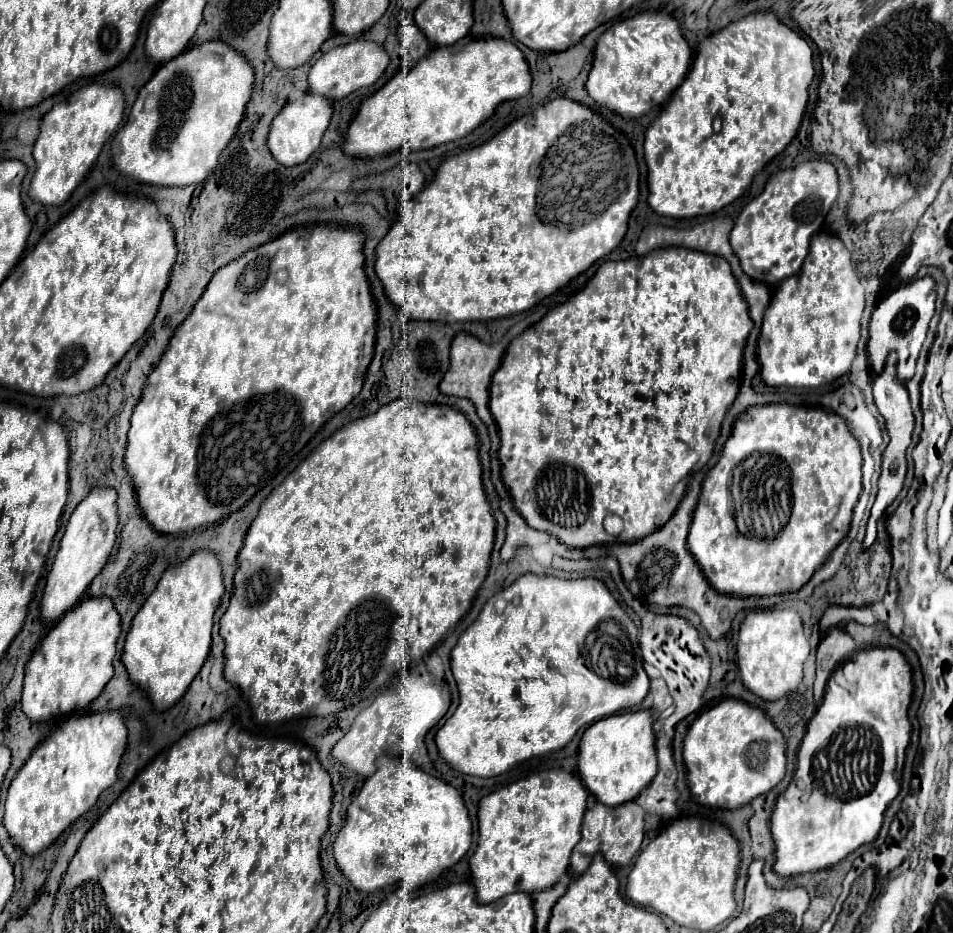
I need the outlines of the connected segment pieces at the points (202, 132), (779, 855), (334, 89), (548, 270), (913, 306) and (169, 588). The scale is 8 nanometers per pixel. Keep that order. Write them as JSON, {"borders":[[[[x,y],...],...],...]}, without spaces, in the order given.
{"borders":[[[[207,41],[203,45],[191,47],[177,55],[175,59],[163,63],[157,73],[141,87],[135,99],[127,123],[117,131],[111,141],[111,161],[127,177],[159,187],[187,187],[197,185],[207,179],[215,169],[219,153],[227,147],[231,137],[243,119],[245,105],[251,99],[253,89],[253,69],[247,59],[221,41]]],[[[871,647],[857,651],[853,659],[841,663],[825,691],[823,705],[811,717],[807,733],[799,745],[799,773],[777,797],[771,813],[771,835],[775,843],[773,871],[781,877],[813,873],[845,859],[857,847],[877,839],[883,813],[899,793],[905,749],[909,745],[911,723],[907,709],[911,703],[911,667],[901,651],[891,647]]],[[[353,41],[327,51],[323,57],[319,57],[313,63],[307,77],[309,91],[317,95],[325,95],[327,99],[343,99],[361,87],[373,85],[383,75],[387,65],[389,65],[389,55],[385,53],[383,47],[371,41]]],[[[555,99],[547,105],[539,107],[531,115],[523,115],[513,121],[509,127],[499,131],[491,141],[467,149],[455,157],[445,159],[435,171],[433,181],[412,199],[403,201],[398,207],[398,218],[392,224],[389,233],[381,239],[376,247],[375,272],[381,279],[387,297],[399,305],[399,309],[417,321],[489,321],[515,315],[531,309],[545,295],[551,295],[567,285],[573,277],[587,271],[595,261],[607,257],[617,241],[623,241],[623,233],[627,233],[627,223],[633,207],[639,197],[639,171],[635,163],[635,153],[629,141],[615,133],[609,125],[599,121],[589,107],[579,105],[571,99]]],[[[931,277],[915,279],[907,285],[901,285],[897,291],[893,291],[889,297],[885,297],[877,309],[871,315],[869,323],[869,341],[867,341],[867,357],[871,369],[879,375],[885,359],[891,351],[899,357],[899,371],[901,375],[913,375],[915,373],[915,361],[919,357],[921,345],[927,335],[929,321],[935,313],[935,281]]],[[[195,551],[185,563],[169,567],[169,571],[165,571],[161,583],[157,583],[157,591],[153,591],[145,607],[137,611],[137,619],[133,619],[129,635],[125,639],[123,663],[127,667],[129,679],[147,693],[157,711],[167,711],[171,705],[175,705],[185,695],[191,681],[203,667],[211,647],[213,615],[221,603],[221,595],[223,595],[223,579],[217,557],[211,551]]]]}

